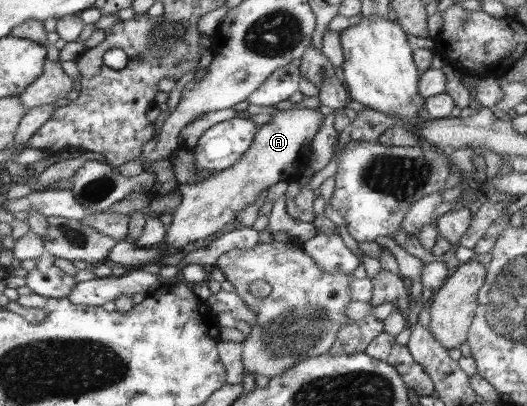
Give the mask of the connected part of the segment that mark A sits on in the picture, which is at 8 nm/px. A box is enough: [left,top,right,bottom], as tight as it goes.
[158,108,325,251]

